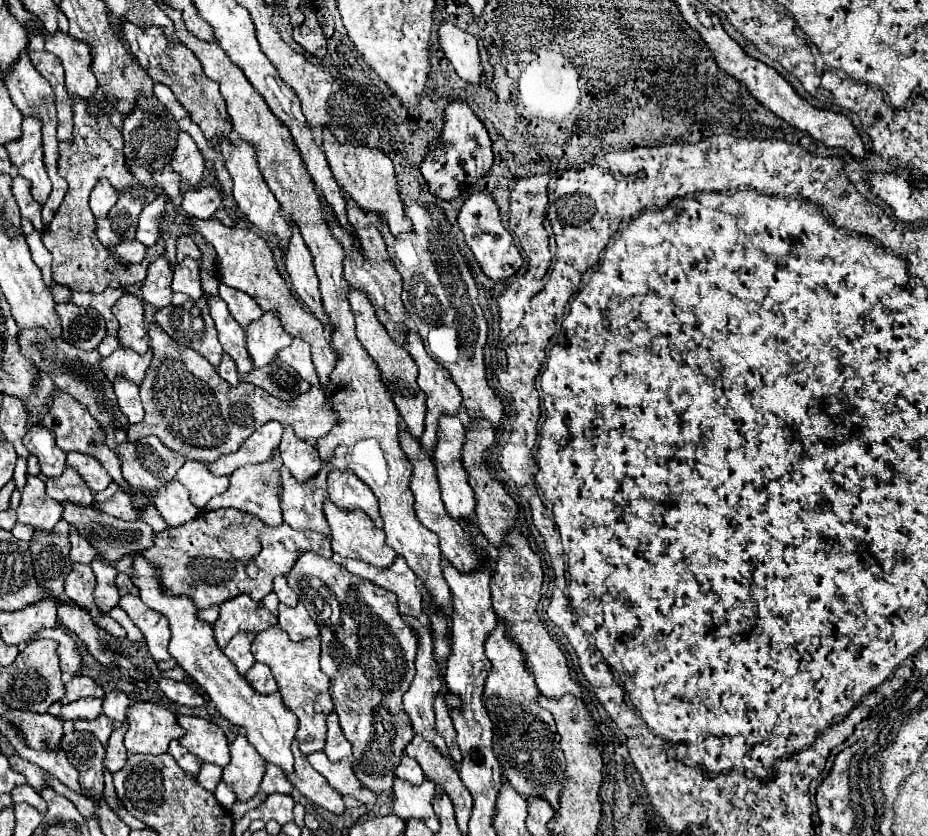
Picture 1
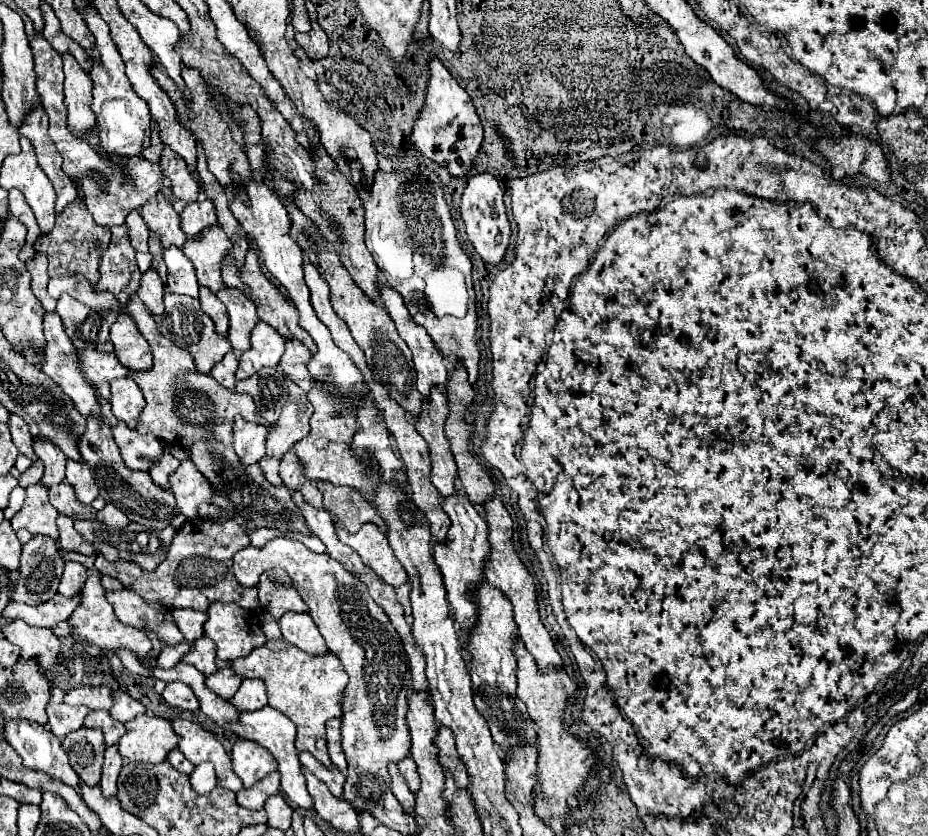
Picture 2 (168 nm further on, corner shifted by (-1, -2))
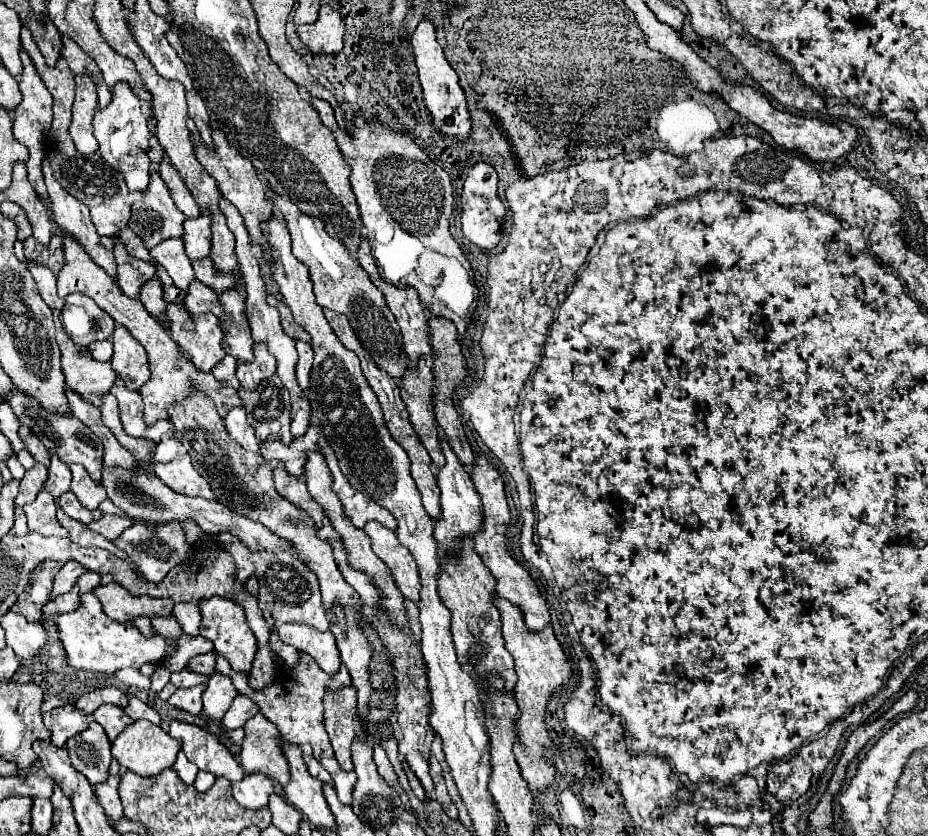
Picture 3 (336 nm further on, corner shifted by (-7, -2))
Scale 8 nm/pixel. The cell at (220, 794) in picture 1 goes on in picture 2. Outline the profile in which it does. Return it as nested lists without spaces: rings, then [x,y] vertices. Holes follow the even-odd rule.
[[[185,719],[173,721],[173,731],[181,735],[179,749],[181,753],[193,763],[199,765],[203,761],[211,761],[217,771],[217,783],[225,789],[239,791],[243,787],[241,779],[231,769],[231,759],[223,745],[217,741],[217,737],[209,731],[205,731],[201,725],[195,725]]]

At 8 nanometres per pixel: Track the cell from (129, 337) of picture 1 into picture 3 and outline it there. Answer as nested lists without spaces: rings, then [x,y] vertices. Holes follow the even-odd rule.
[[[123,325],[115,327],[111,339],[113,339],[113,357],[111,357],[113,369],[119,373],[121,379],[125,379],[125,385],[129,389],[139,389],[151,379],[149,361],[143,345]]]

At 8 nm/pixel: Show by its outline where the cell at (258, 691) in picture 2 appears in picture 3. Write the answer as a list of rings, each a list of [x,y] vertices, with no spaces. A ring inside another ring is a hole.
[[[237,695],[231,709],[225,713],[223,717],[223,725],[227,729],[235,729],[235,727],[243,727],[251,717],[255,717],[259,713],[259,707],[247,697],[247,695]]]

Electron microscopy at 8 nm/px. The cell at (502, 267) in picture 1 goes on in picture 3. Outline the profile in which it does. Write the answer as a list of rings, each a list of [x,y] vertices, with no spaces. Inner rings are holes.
[[[477,163],[467,173],[463,193],[461,193],[461,207],[463,207],[463,213],[461,213],[463,235],[485,251],[495,249],[503,235],[501,223],[507,217],[507,209],[501,203],[501,199],[497,197],[497,171],[489,163]]]

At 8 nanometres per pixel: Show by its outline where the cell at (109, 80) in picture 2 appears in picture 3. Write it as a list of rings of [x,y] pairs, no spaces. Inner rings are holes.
[[[119,81],[111,89],[111,95],[113,95],[111,103],[105,109],[97,111],[93,117],[93,131],[95,131],[95,139],[99,141],[99,153],[113,169],[123,173],[125,183],[131,191],[147,189],[151,179],[151,159],[147,155],[151,129],[147,117],[143,115],[141,101],[125,81]]]

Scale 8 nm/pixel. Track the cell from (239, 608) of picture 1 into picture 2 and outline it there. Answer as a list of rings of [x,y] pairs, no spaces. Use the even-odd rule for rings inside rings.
[[[211,603],[203,635],[217,645],[217,659],[235,661],[261,647],[267,639],[261,631],[259,617],[241,609],[237,603]]]

